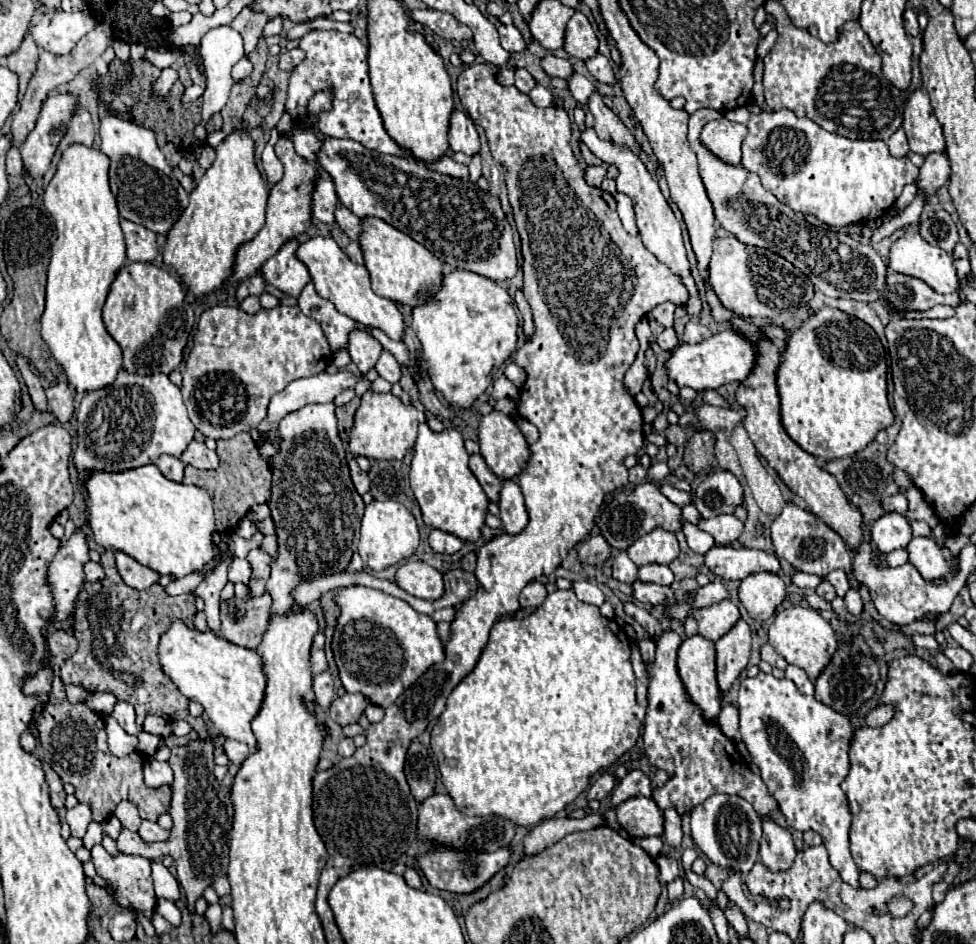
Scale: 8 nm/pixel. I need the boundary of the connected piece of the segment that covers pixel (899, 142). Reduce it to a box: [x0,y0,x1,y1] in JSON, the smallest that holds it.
[888,127,910,157]

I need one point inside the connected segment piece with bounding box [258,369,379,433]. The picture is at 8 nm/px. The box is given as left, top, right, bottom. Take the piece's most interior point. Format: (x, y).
(323, 388)

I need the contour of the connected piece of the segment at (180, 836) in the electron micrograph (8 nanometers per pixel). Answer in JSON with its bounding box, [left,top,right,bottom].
[118,739,232,911]

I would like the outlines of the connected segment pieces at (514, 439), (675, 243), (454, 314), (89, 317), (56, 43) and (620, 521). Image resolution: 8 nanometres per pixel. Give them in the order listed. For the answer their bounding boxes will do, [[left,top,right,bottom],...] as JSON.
[[480,411,528,479],[582,129,702,315],[410,269,518,407],[42,145,126,393],[30,9,96,55],[598,483,680,549]]

